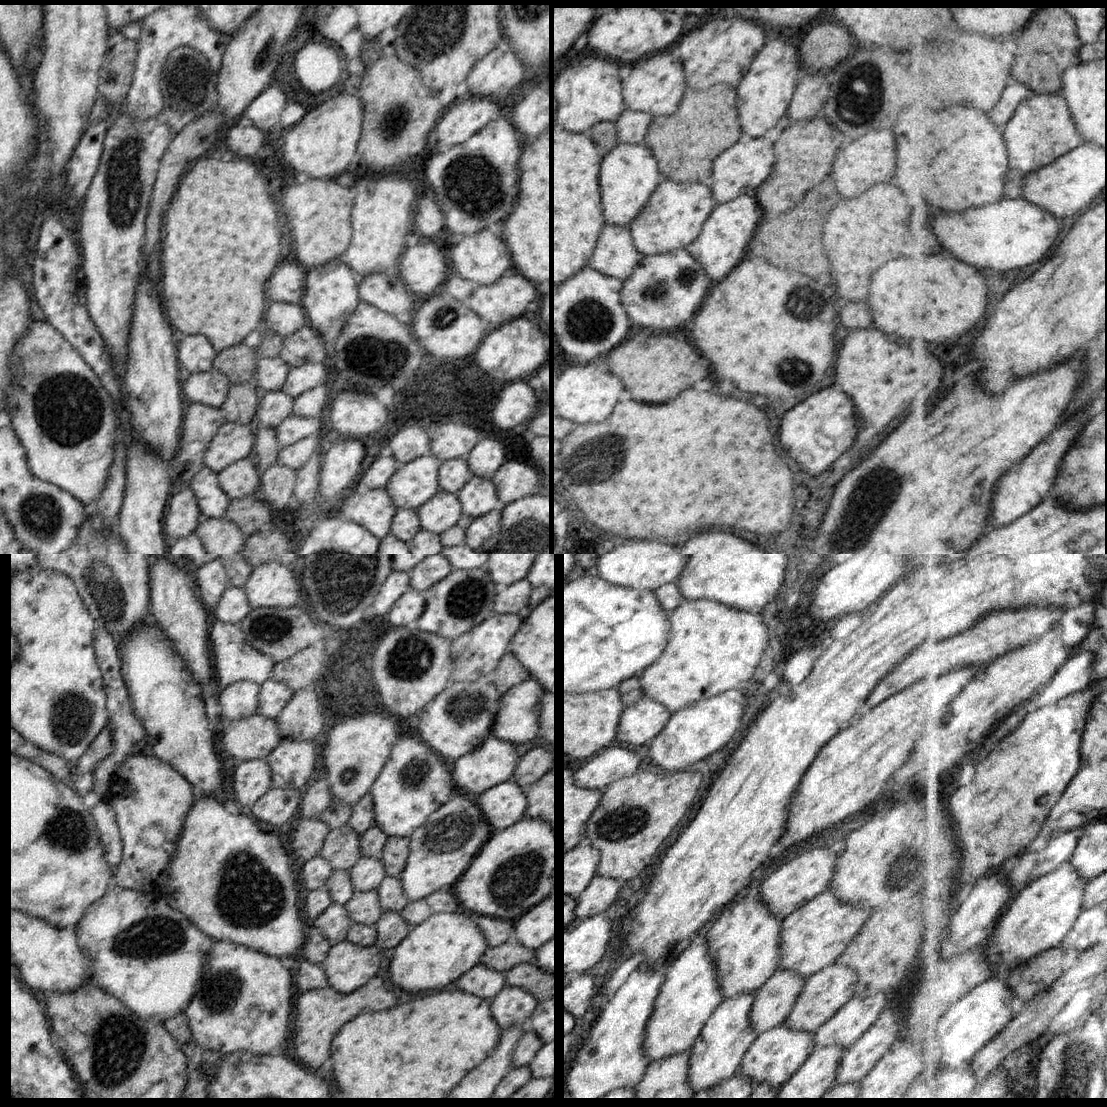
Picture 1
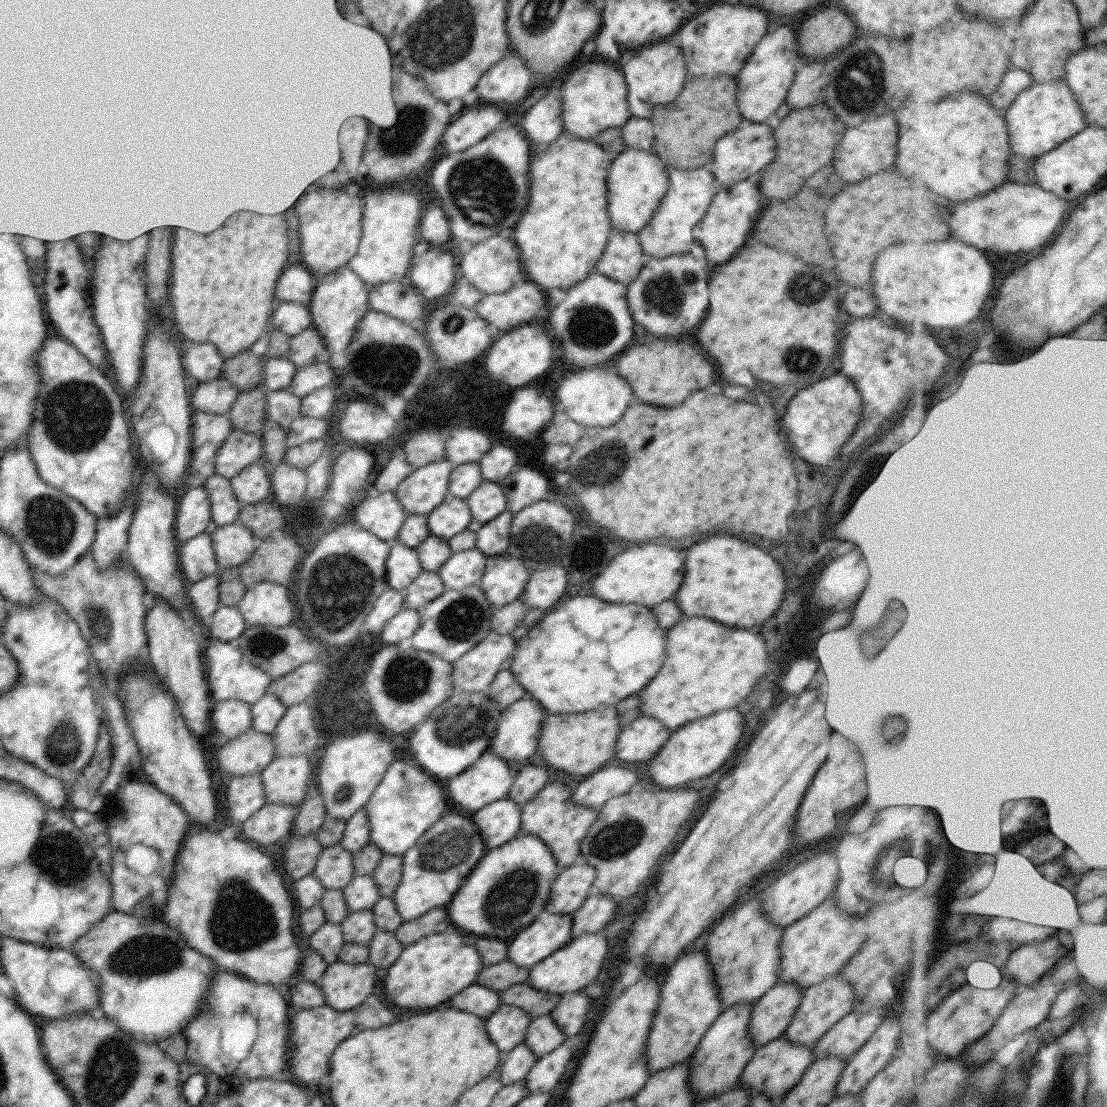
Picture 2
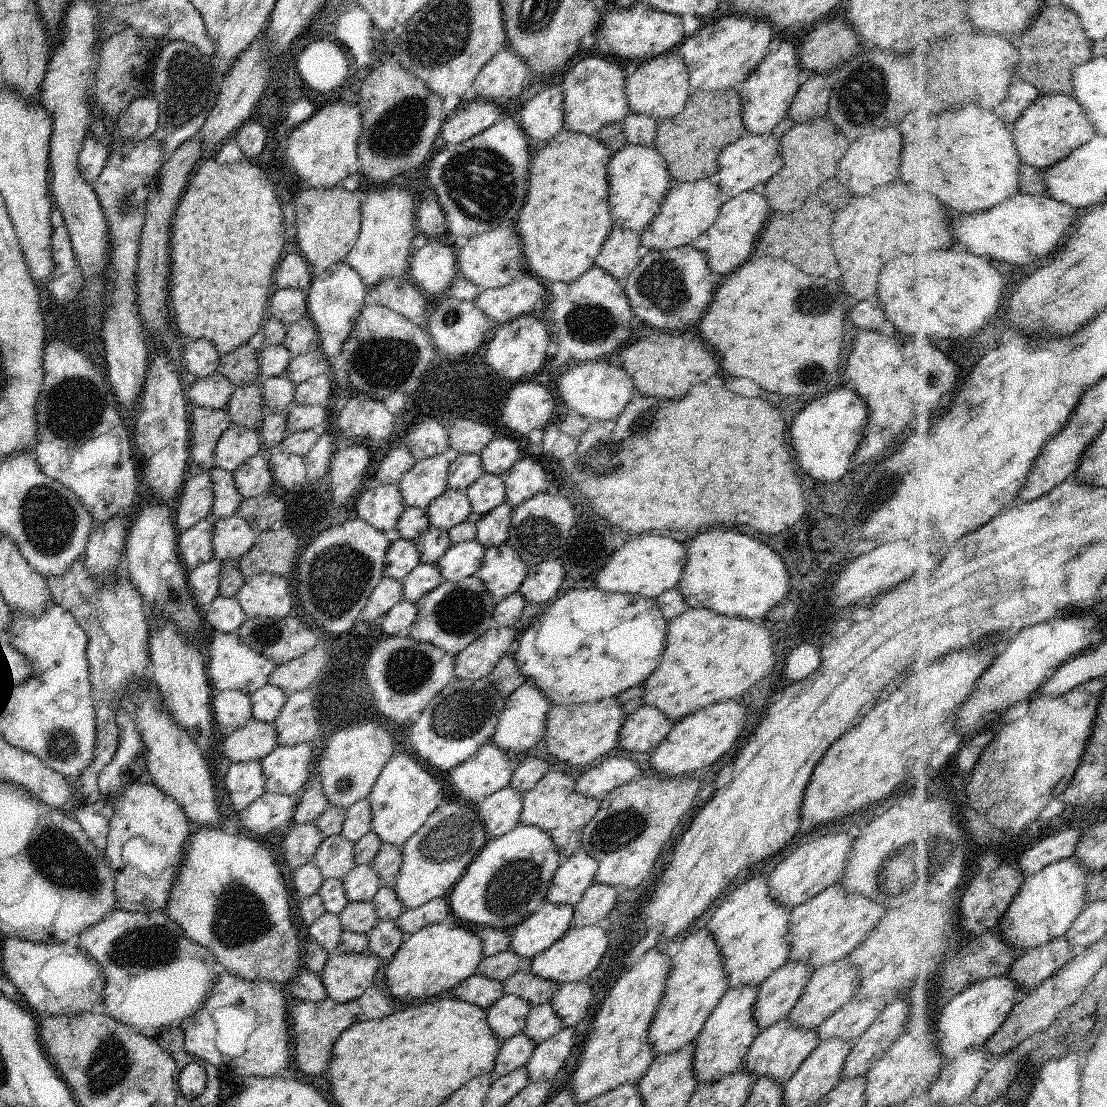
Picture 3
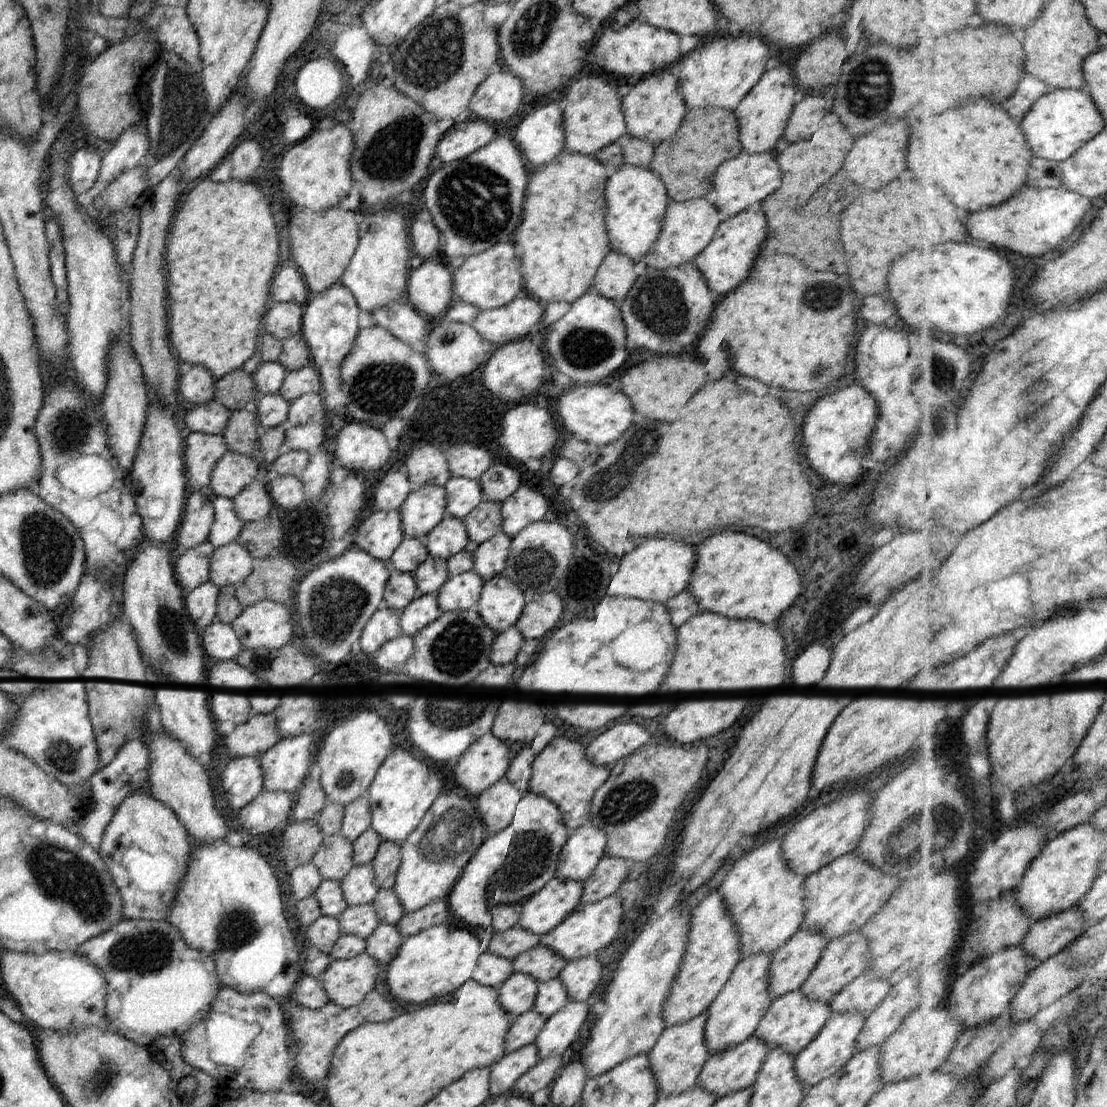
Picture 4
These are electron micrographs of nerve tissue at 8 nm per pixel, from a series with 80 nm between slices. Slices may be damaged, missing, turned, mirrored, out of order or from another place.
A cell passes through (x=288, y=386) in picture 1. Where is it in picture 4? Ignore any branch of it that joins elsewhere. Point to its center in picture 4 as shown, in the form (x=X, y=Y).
(x=296, y=385)

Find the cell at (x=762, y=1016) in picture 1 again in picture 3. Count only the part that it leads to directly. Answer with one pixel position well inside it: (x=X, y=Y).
(x=775, y=999)

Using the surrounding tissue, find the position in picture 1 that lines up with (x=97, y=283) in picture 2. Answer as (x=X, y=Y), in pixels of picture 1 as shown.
(x=89, y=279)

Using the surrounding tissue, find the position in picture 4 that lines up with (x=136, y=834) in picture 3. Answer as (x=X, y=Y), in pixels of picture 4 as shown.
(x=131, y=839)

